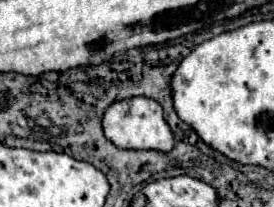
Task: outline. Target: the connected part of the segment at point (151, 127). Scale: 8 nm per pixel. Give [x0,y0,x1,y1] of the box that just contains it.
[104,96,174,152]

